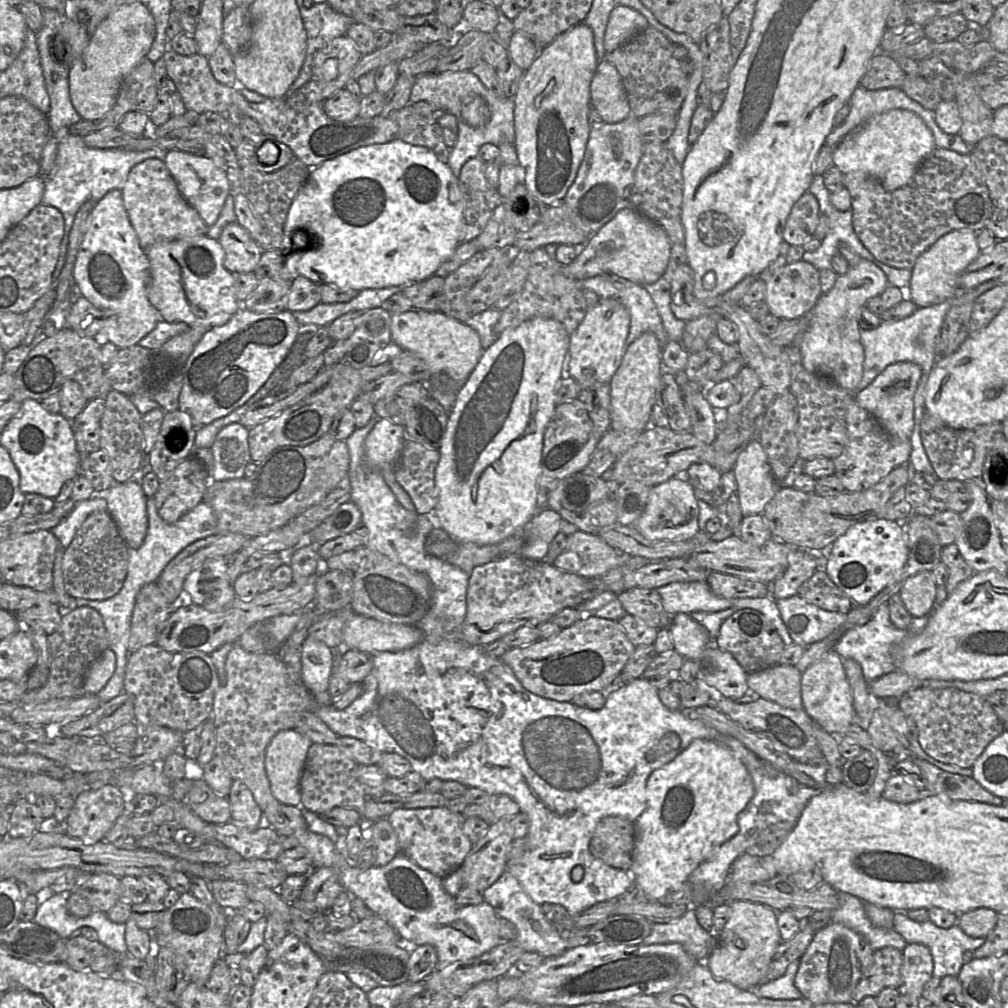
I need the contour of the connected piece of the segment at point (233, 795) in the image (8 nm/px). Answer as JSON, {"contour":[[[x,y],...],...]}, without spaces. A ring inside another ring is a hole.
{"contour":[[[233,780],[227,800],[234,824],[255,830],[264,823],[263,811],[250,789],[239,780]]]}

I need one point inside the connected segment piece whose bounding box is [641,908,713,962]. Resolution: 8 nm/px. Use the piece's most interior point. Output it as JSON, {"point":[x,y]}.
{"point":[697,942]}

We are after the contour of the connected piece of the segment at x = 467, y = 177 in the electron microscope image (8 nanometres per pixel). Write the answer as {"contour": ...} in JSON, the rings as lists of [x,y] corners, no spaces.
{"contour":[[[478,157],[469,159],[458,177],[464,199],[462,243],[477,238],[483,232],[495,208],[503,202],[498,190],[486,180],[483,163]]]}

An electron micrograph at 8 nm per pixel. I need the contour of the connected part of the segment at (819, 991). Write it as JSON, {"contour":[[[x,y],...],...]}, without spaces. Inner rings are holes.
{"contour":[[[828,923],[817,931],[801,956],[794,979],[795,987],[814,1004],[850,1003],[860,979],[873,963],[874,951],[861,934],[841,925]]]}

